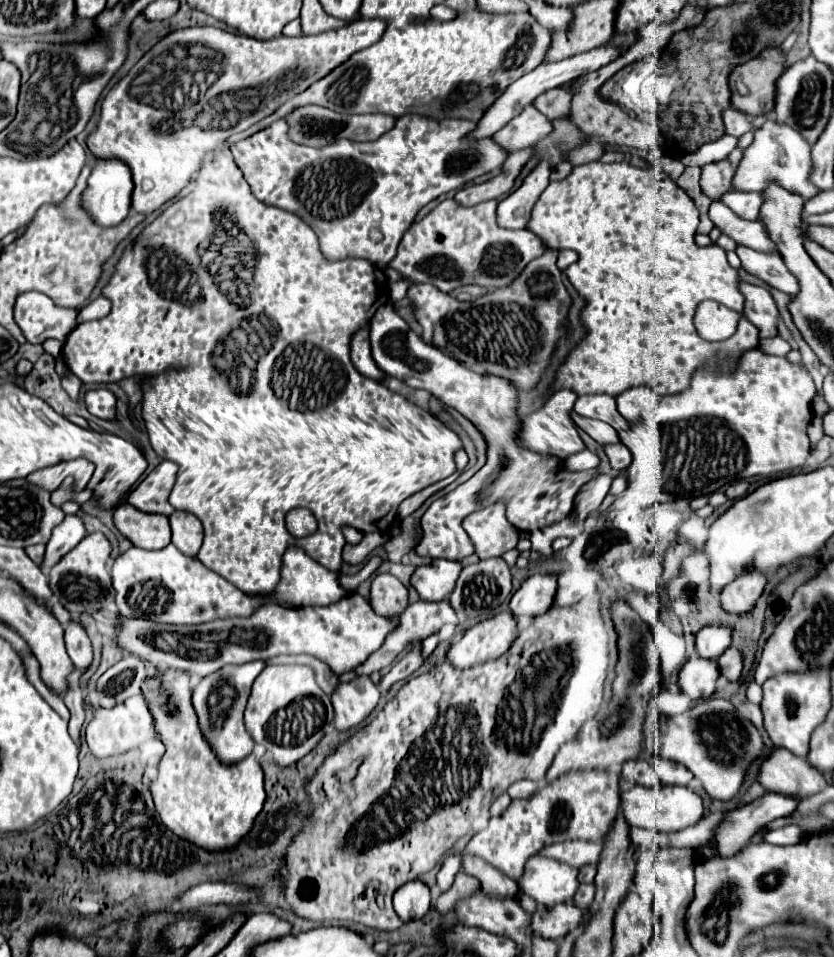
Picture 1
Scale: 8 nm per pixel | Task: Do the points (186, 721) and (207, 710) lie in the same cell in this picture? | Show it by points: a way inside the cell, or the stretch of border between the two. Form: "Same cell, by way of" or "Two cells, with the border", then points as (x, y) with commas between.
Two cells, with the border (193, 686), (192, 704), (198, 717), (199, 729), (207, 745), (214, 752), (215, 757), (223, 765), (231, 766), (241, 762), (253, 753)

